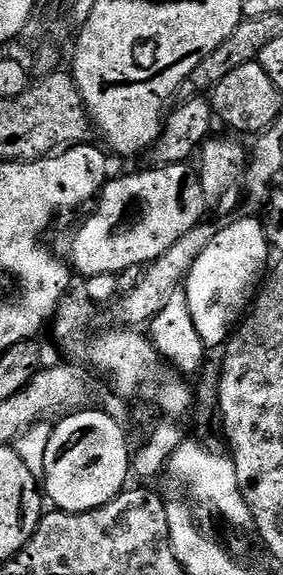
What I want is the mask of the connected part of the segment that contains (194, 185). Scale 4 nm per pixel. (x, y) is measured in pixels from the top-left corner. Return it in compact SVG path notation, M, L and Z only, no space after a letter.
M162 164L149 166L146 172L133 172L130 176L121 176L110 179L109 183L101 189L96 197L97 209L82 222L73 236L73 260L71 268L81 278L111 274L127 270L127 266L148 266L153 261L167 254L183 234L202 223L207 205L207 194L201 185L201 177L196 171L189 172L190 165Z

